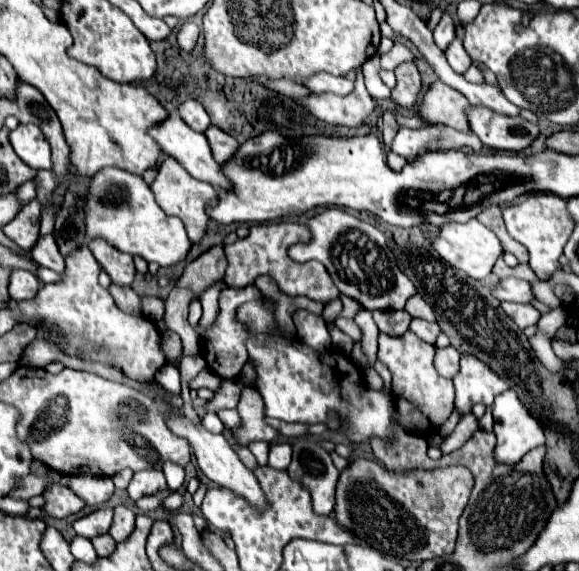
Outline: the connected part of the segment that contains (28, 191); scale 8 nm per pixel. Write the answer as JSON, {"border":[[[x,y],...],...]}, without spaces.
{"border":[[[30,180],[30,182],[26,182],[26,184],[20,186],[20,190],[18,190],[18,198],[22,198],[22,204],[28,204],[30,200],[36,198],[36,188],[38,188],[36,180]]]}

